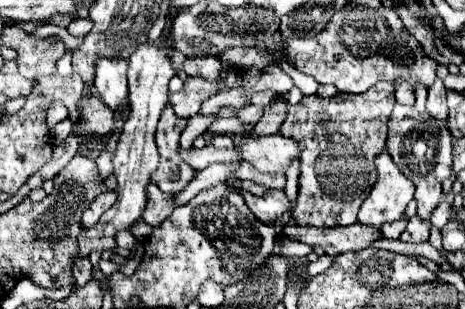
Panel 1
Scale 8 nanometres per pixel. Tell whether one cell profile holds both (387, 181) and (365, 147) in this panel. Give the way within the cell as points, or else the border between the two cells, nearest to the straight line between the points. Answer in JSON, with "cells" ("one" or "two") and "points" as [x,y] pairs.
{"cells":"two","points":[[358,222],[359,209],[363,201],[369,197],[373,185],[377,182],[378,175],[375,159],[386,150]]}

